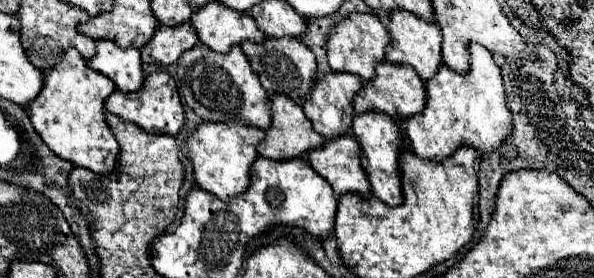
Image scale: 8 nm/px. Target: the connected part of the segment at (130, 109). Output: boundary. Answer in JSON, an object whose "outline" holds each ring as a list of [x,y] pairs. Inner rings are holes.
{"outline":[[[155,72],[149,74],[145,80],[145,88],[141,92],[115,92],[107,100],[107,110],[113,112],[115,116],[129,120],[137,126],[141,126],[149,134],[169,134],[177,136],[181,128],[185,126],[185,110],[181,106],[179,94],[177,94],[177,84],[167,72]]]}

